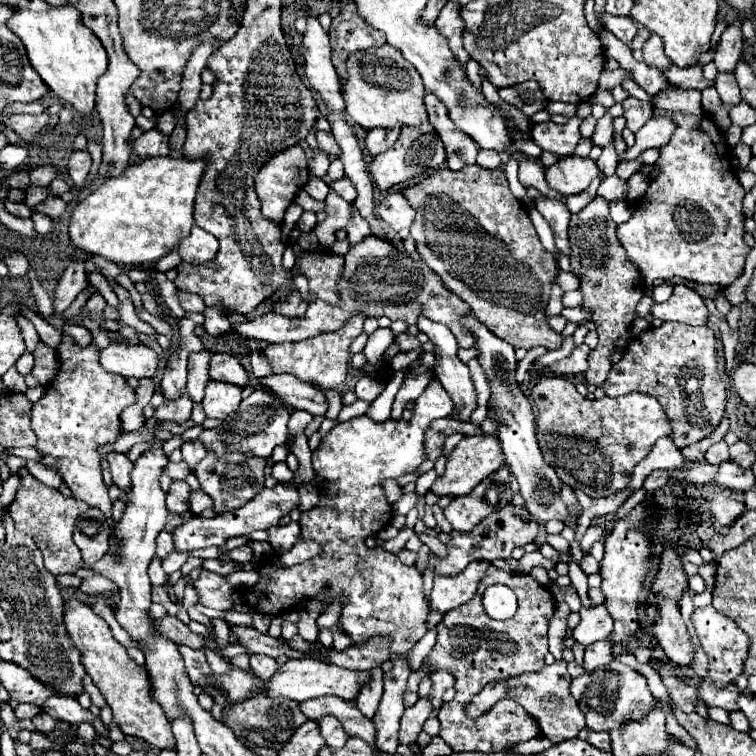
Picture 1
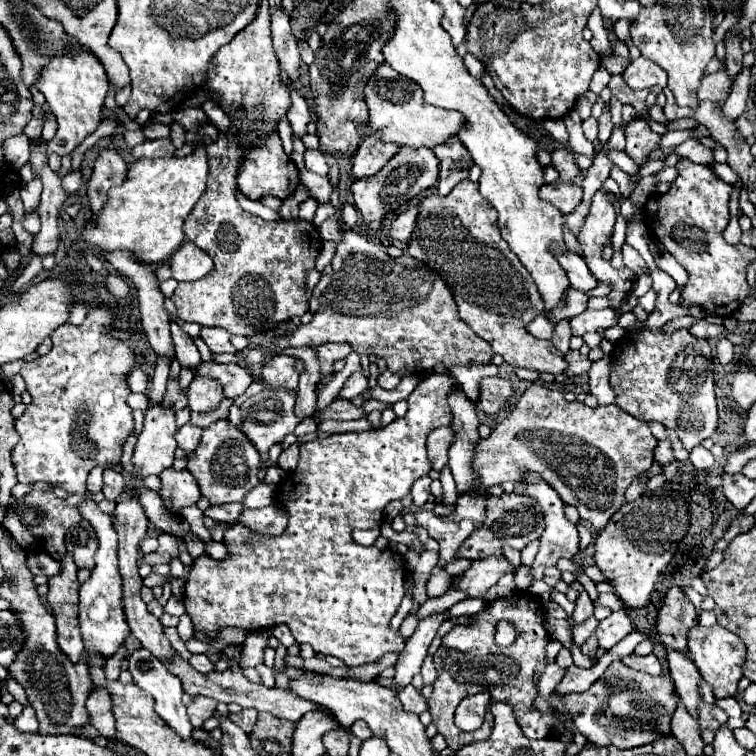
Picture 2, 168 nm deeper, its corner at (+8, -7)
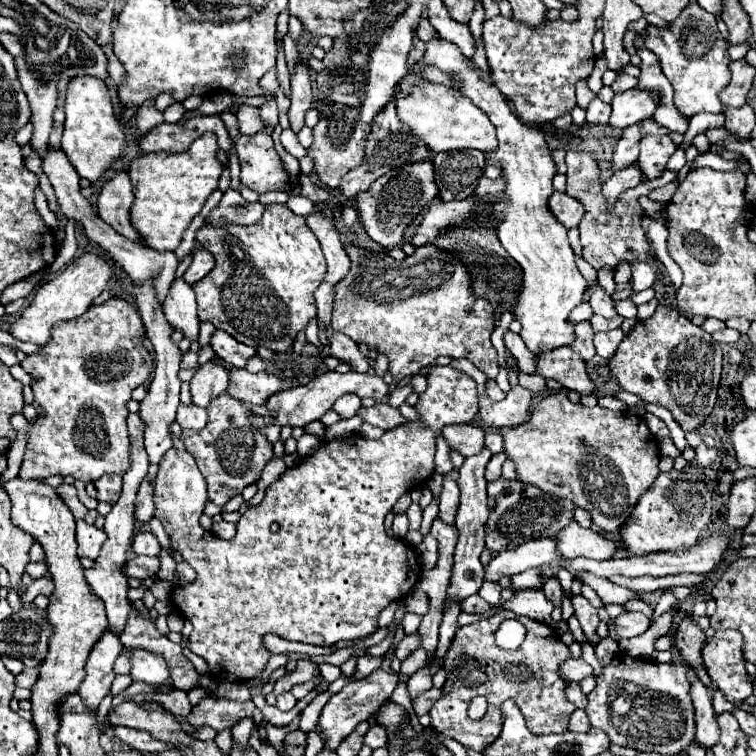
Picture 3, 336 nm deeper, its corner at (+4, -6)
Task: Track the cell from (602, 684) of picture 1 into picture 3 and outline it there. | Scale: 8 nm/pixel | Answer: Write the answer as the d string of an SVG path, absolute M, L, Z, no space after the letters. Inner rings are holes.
M617 653L597 677L595 689L587 695L589 705L585 713L591 721L591 727L603 729L613 745L631 747L637 751L657 751L665 755L679 755L687 745L695 739L695 719L693 719L693 703L689 697L689 679L687 679L687 663L653 663L647 659L627 657L625 653Z

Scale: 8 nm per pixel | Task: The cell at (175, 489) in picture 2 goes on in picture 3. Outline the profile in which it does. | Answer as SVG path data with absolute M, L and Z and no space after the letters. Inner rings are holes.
M449 365L435 367L427 375L427 389L419 395L415 409L419 421L407 421L385 431L381 439L353 435L343 441L325 441L317 453L305 457L301 465L287 469L267 487L265 499L241 515L237 535L229 541L203 531L199 525L208 493L205 477L199 473L195 459L187 451L167 451L153 483L155 517L169 533L173 549L197 571L193 583L173 589L171 603L193 623L187 647L209 663L217 679L247 681L255 677L269 659L261 643L265 633L277 633L285 639L309 645L335 645L339 641L369 637L379 627L379 613L415 587L419 573L415 549L409 543L387 537L383 519L401 495L421 487L423 481L433 475L437 435L441 429L451 423L473 423L477 415L475 381L465 373L453 371ZM273 521L281 525L277 533L269 529Z

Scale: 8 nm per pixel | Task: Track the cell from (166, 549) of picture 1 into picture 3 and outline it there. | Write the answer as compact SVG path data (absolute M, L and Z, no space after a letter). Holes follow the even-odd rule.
M141 531L141 533L137 533L135 539L133 539L133 551L135 551L137 555L159 555L161 545L159 545L159 541L155 539L153 533Z

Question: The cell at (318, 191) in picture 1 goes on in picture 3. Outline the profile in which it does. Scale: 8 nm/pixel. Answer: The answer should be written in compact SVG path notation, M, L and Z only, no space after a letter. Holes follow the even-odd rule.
M291 195L287 201L287 207L291 207L293 213L307 217L313 211L313 201L307 199L305 195Z

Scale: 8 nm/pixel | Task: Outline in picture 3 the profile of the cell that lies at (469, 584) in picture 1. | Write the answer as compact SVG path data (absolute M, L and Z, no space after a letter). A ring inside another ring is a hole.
M535 539L519 545L513 551L501 551L487 567L485 581L497 583L501 577L513 577L531 567L541 567L557 561L553 539Z

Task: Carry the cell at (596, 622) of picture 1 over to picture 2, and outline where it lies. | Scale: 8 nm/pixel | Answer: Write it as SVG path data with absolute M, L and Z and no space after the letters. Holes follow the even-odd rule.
M621 610L621 612L611 612L611 616L601 620L595 634L599 638L599 646L605 650L611 650L619 640L623 640L633 630L635 630L635 624L631 616L625 610Z

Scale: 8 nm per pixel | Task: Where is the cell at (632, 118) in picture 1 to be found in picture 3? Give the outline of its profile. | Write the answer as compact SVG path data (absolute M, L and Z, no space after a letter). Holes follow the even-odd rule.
M645 135L641 139L641 155L639 155L637 165L643 171L643 175L647 175L649 179L661 177L667 161L675 149L677 149L677 145L671 141L669 135L661 135L661 137Z

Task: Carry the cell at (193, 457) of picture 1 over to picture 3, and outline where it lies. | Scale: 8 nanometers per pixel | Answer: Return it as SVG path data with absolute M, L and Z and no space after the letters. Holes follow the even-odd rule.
M179 405L177 423L189 431L201 431L207 425L207 411L199 409L197 405Z

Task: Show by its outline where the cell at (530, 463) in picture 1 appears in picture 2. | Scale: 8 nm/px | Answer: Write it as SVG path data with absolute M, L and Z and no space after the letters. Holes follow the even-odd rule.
M527 474L527 480L521 484L521 490L527 494L527 496L533 496L535 500L537 500L537 504L541 506L541 510L543 510L543 516L545 516L545 532L543 532L543 536L541 536L541 546L539 546L539 552L537 552L537 558L535 558L535 568L533 568L533 578L535 580L543 580L543 572L545 572L545 568L549 568L549 566L555 566L557 564L557 560L559 558L573 558L573 556L577 556L579 552L581 552L581 548L579 548L579 536L577 536L577 526L575 524L571 524L567 518L565 518L565 512L563 512L563 508L565 508L565 504L563 504L563 500L559 498L559 494L551 488L551 486L547 486L537 474Z

